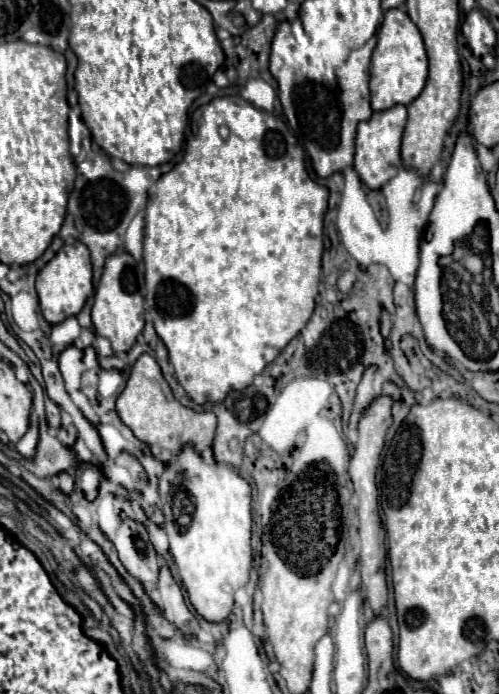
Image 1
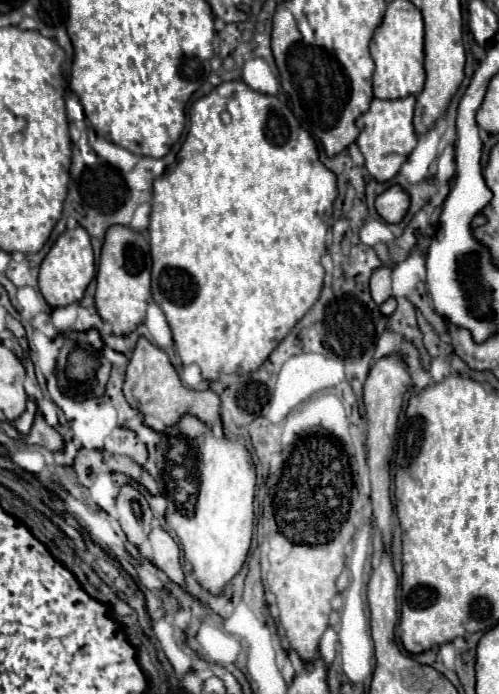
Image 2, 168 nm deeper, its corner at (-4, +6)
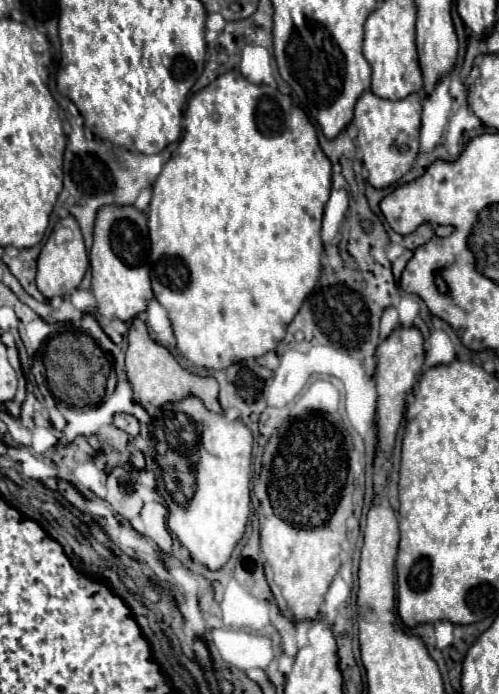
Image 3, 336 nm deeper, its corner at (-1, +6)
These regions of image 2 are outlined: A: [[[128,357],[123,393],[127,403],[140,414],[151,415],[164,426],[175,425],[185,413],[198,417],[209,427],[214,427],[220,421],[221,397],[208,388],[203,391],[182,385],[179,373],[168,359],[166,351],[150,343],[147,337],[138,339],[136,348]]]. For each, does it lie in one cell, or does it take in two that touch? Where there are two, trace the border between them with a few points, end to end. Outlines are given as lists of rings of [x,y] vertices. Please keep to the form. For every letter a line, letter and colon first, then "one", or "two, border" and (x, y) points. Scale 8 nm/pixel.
A: one

